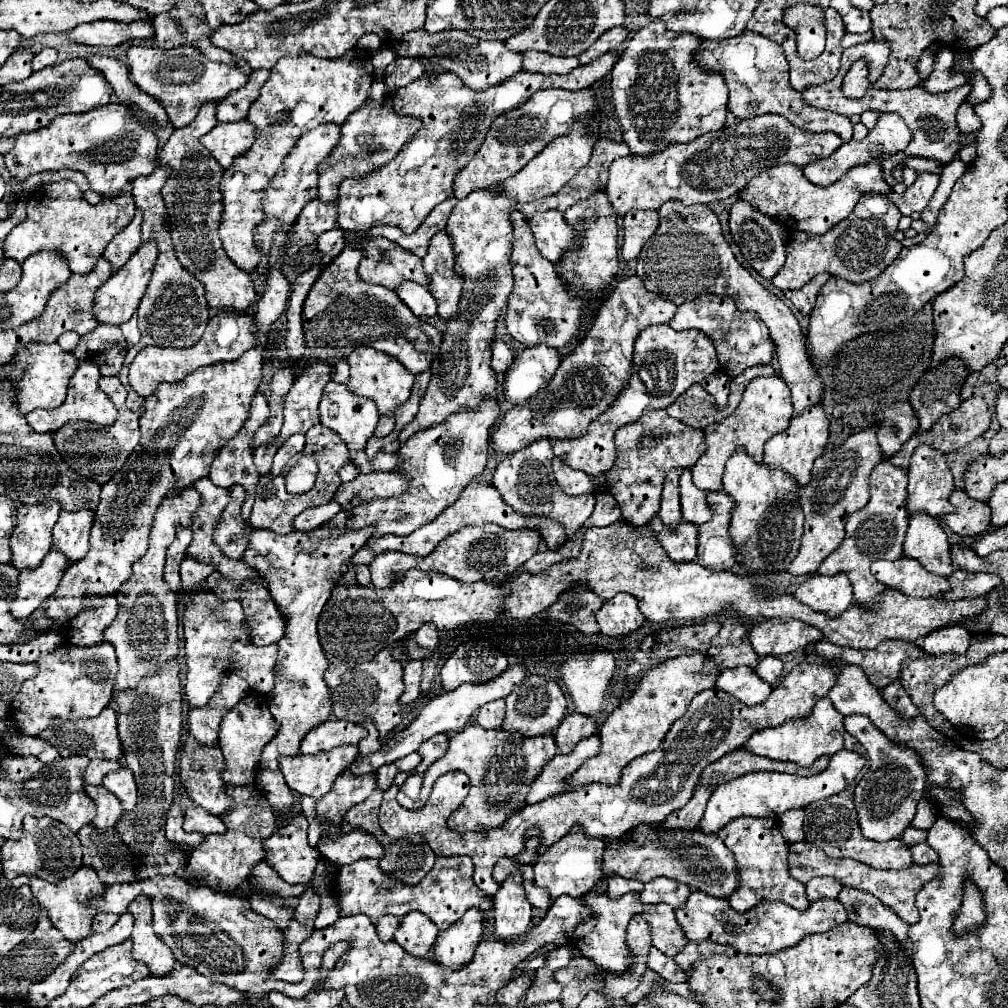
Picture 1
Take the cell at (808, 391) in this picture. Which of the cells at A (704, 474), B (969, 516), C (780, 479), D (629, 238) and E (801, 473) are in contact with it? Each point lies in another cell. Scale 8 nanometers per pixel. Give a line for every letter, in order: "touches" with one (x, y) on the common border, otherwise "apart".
A: touches (789, 393)
B: apart
C: apart
D: touches (653, 234)
E: touches (807, 407)

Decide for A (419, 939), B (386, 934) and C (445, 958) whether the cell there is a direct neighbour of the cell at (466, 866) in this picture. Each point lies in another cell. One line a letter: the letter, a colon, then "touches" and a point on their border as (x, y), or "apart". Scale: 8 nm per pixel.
A: touches (426, 916)
B: touches (388, 914)
C: touches (463, 914)

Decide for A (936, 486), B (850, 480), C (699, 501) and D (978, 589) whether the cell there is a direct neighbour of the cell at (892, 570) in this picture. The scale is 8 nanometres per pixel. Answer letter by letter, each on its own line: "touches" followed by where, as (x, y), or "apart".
A: apart
B: apart
C: apart
D: touches (948, 589)

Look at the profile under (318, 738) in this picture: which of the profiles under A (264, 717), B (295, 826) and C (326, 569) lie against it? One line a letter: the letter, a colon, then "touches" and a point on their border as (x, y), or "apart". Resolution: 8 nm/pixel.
A: apart
B: apart
C: touches (310, 730)

